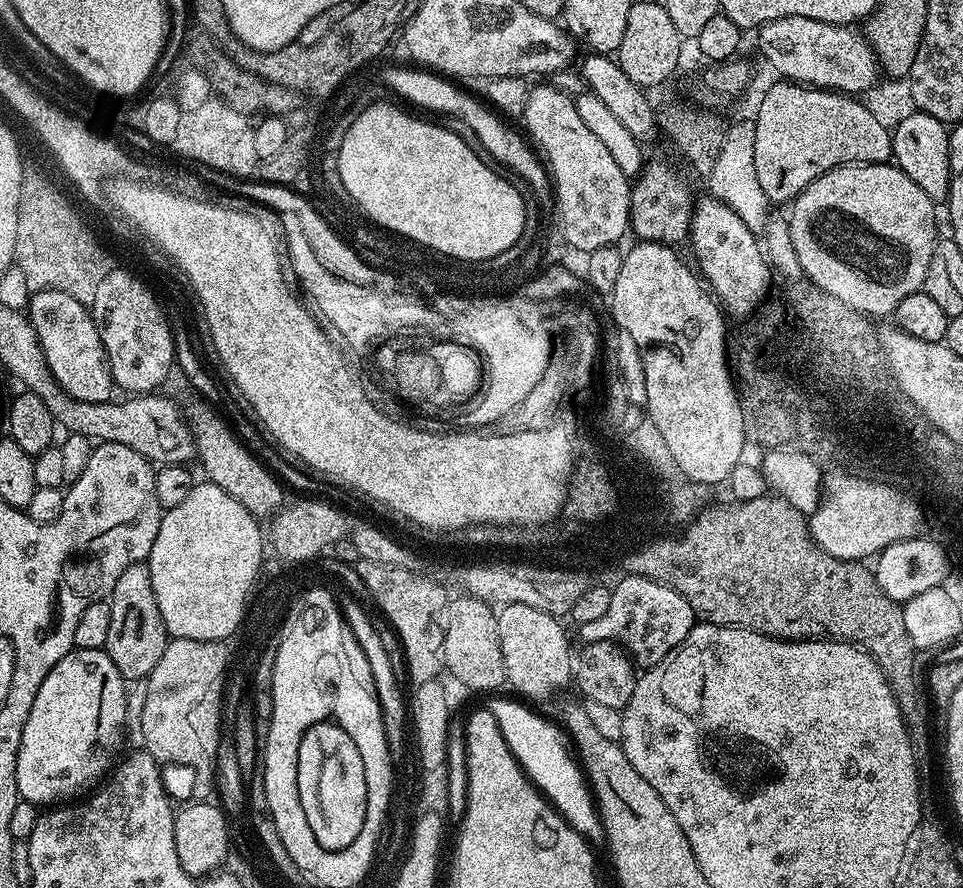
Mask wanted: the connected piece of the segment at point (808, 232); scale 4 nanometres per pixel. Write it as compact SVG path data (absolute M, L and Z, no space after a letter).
M895 163L844 164L840 168L830 170L814 182L810 182L810 186L803 188L795 200L791 201L791 208L792 213L787 213L786 219L790 230L790 242L794 242L794 254L798 254L801 273L805 277L808 275L815 287L827 292L827 294L832 294L834 298L838 298L854 311L863 313L868 318L875 318L874 316L891 317L896 311L898 302L902 302L902 298L923 289L926 269L930 267L930 254L934 254L934 246L938 239L938 233L936 233L937 205L930 198L926 198L923 190L903 170L896 167Z

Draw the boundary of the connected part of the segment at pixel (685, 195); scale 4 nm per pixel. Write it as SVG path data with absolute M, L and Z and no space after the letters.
M668 164L643 165L639 176L632 184L632 215L630 232L637 241L649 240L655 244L679 245L679 240L689 235L692 227L694 195L686 181Z

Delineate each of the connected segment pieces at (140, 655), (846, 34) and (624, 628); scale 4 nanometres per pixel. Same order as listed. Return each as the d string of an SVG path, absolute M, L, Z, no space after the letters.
M147 563L132 564L114 582L114 590L108 600L110 606L110 634L106 634L104 648L108 657L118 666L125 681L143 681L152 675L162 650L166 650L170 639L162 614L158 610L158 598L154 598L154 586Z
M791 16L760 25L755 36L764 55L763 63L777 77L833 92L865 94L881 79L882 69L871 44L863 35L855 36L852 31L851 27L842 24Z
M627 574L621 575L621 577L621 580L612 588L610 607L606 609L606 614L602 614L602 618L597 618L595 622L579 625L578 632L580 632L581 641L584 644L603 640L615 641L623 646L628 656L644 670L653 668L655 664L663 664L676 651L677 646L684 641L686 634L690 634L692 625L697 623L698 618L694 614L690 602L686 602L686 598L682 598L682 594L678 594L678 590L654 582L650 578Z

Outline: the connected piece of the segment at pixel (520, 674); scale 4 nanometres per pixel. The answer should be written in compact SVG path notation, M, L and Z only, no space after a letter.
M506 605L496 612L498 646L502 652L505 681L521 697L544 700L559 684L574 676L574 652L568 649L568 636L561 621L550 613L543 613L533 606Z

